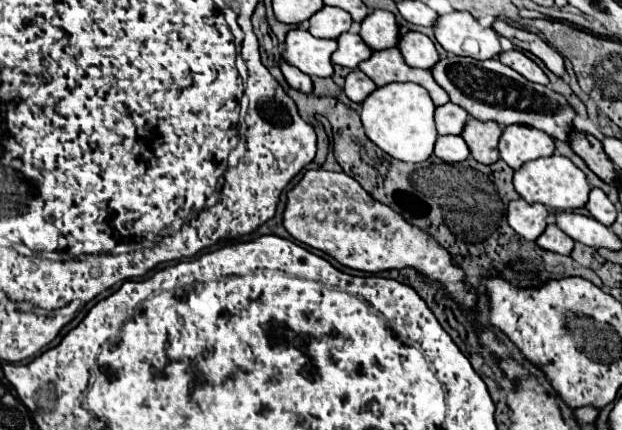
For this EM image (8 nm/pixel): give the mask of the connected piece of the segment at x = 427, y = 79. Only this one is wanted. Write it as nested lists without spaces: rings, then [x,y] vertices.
[[[384,49],[384,53],[372,53],[372,57],[368,61],[360,63],[360,69],[378,87],[384,87],[394,81],[400,81],[400,83],[410,81],[410,83],[422,85],[430,93],[434,105],[446,105],[450,101],[448,93],[434,81],[432,73],[424,71],[424,69],[408,67],[398,49]]]

